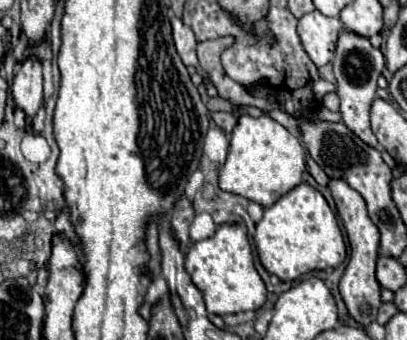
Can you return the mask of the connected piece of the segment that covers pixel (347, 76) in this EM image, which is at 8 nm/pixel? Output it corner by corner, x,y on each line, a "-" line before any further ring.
351,32
341,34
339,44
337,44
337,52
335,52
335,58
333,58
333,72
335,72
335,78
337,78
337,94
341,98
339,114
345,122
345,126
355,136
359,136
365,144
369,144
373,148
379,148
379,142
377,142
377,138
375,138
375,134
371,132
371,126
369,126
369,108
371,108
371,102
375,98
377,78
381,76
383,68
385,68
385,60
383,60
381,50
373,48
367,38
351,34

